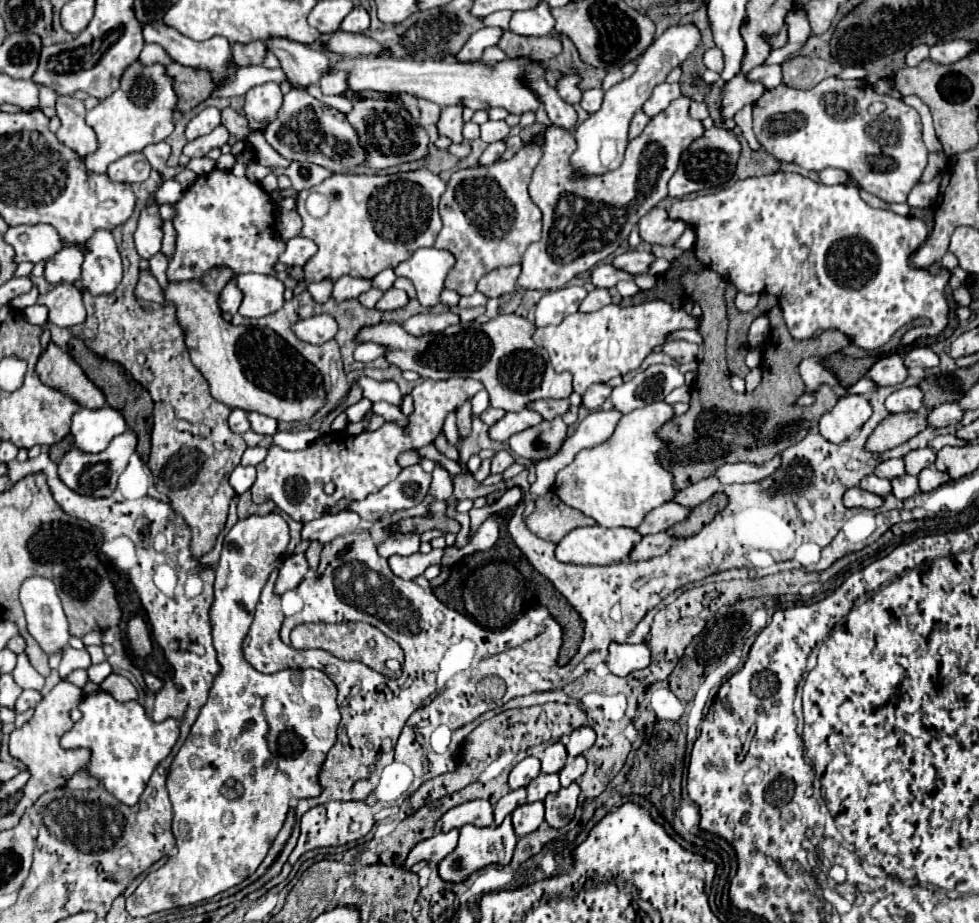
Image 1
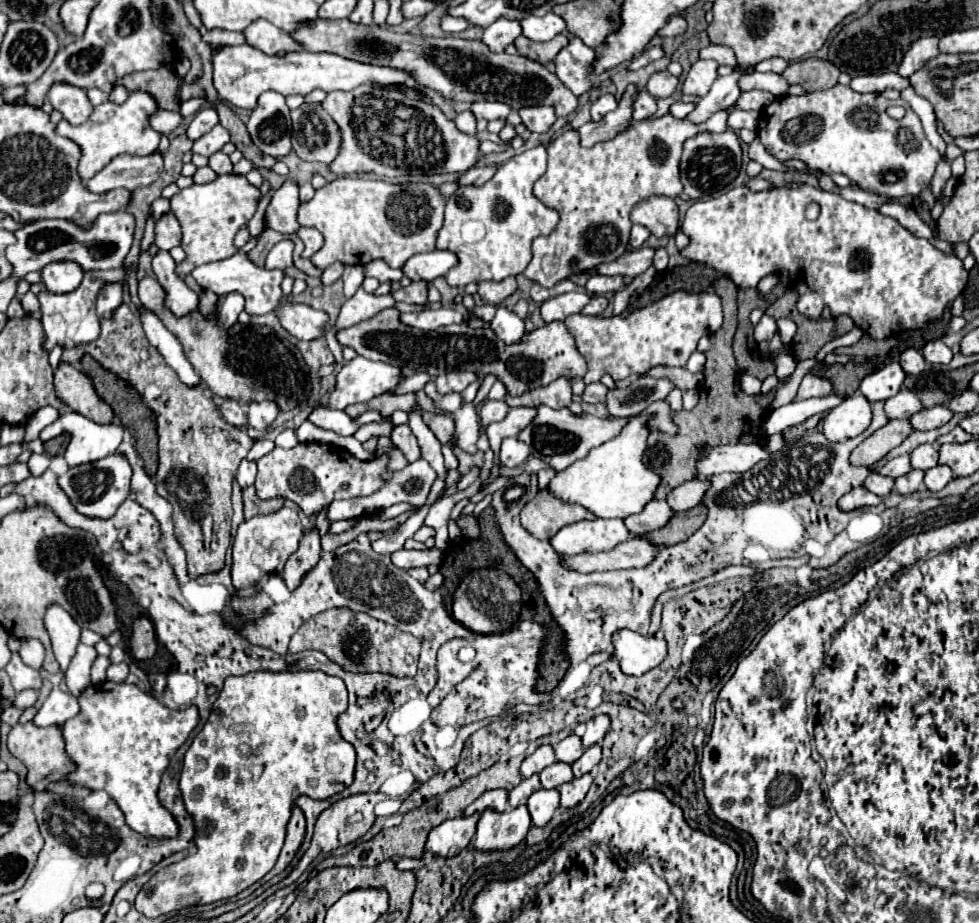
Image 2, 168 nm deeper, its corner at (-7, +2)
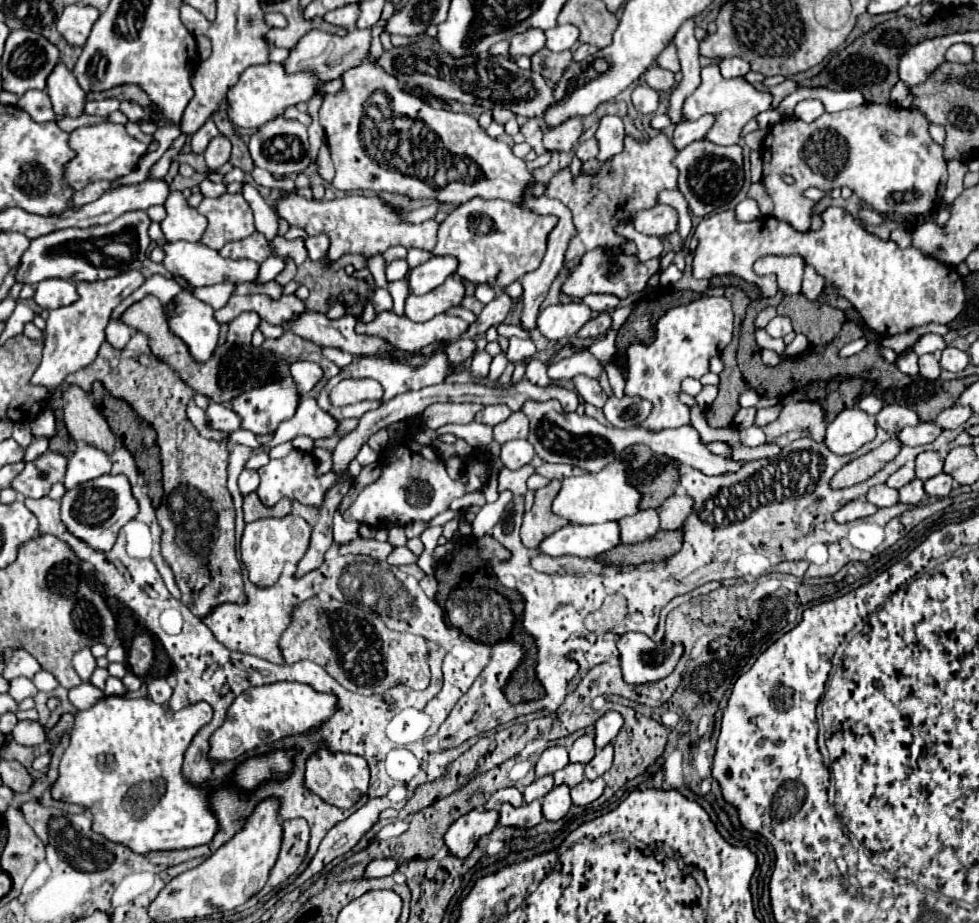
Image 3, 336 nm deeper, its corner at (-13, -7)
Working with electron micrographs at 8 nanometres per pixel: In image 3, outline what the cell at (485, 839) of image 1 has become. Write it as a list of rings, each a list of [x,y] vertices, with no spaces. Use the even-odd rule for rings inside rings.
[[[540,801],[524,803],[520,807],[512,807],[508,803],[502,805],[500,809],[500,825],[502,827],[522,827],[522,829],[532,829],[542,821],[542,809]]]

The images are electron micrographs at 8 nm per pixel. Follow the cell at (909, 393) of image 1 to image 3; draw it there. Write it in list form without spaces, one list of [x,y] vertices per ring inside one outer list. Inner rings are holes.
[[[884,405],[884,409],[876,415],[876,425],[882,427],[890,435],[898,435],[906,425],[918,425],[918,415],[902,405]]]

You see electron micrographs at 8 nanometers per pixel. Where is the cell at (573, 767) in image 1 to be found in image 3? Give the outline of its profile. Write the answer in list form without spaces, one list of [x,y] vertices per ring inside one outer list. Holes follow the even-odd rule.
[[[606,745],[604,749],[596,751],[594,759],[584,767],[584,777],[588,781],[594,781],[598,779],[600,775],[604,775],[612,765],[612,745]]]

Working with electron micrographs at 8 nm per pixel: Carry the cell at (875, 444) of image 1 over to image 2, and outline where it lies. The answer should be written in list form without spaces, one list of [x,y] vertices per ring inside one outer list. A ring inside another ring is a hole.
[[[890,420],[886,426],[876,430],[872,436],[868,436],[862,444],[858,444],[850,454],[852,466],[872,466],[882,456],[886,456],[892,448],[896,448],[908,434],[912,432],[912,426],[908,420]]]

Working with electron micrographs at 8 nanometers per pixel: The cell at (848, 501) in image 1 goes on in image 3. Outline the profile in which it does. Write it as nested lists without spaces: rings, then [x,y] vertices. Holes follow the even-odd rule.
[[[856,499],[856,501],[846,503],[842,509],[838,509],[836,515],[834,515],[834,519],[836,519],[838,523],[848,523],[848,521],[856,521],[856,519],[874,515],[876,511],[878,511],[878,507],[874,507],[874,505],[868,503],[866,499]]]

